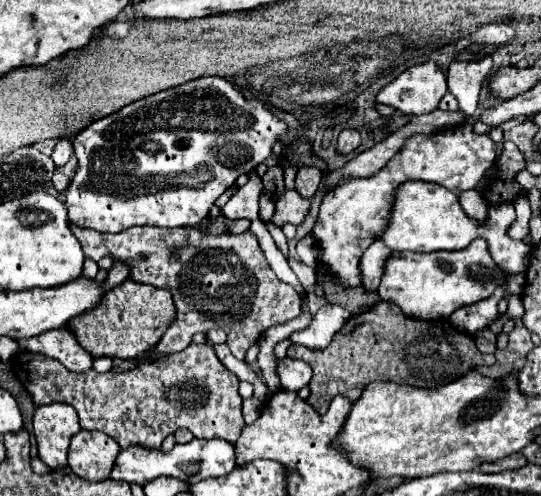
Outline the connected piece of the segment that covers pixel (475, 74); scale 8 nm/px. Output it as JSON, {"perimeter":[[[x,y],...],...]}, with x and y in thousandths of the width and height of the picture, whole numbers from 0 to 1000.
{"perimeter":[[[895,117],[887,125],[839,125],[828,141],[828,177],[850,210],[858,246],[876,238],[884,214],[884,185],[898,153],[909,149],[909,121]]]}

